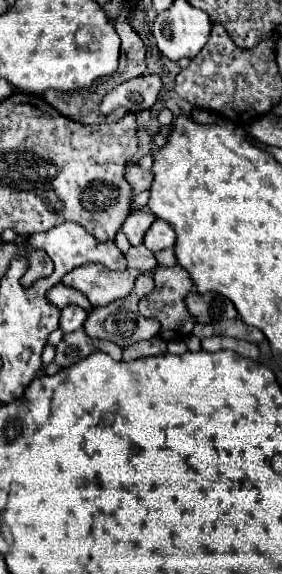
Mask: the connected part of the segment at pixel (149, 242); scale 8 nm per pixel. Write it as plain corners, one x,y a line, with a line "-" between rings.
156,219
144,237
144,245
152,253
174,247
174,243
176,243
176,231
174,231
174,227
170,227
170,223
164,223
162,219

